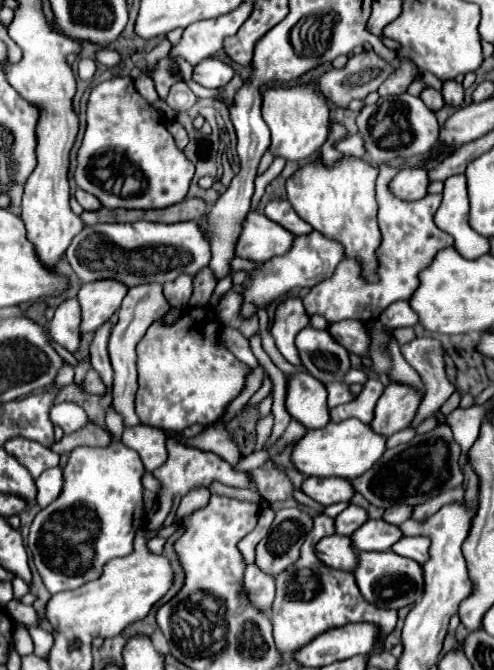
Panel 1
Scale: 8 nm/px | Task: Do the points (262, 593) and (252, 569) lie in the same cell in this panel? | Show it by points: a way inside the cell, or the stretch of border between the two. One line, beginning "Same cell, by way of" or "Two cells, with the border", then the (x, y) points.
Same cell, by way of (250, 582)

